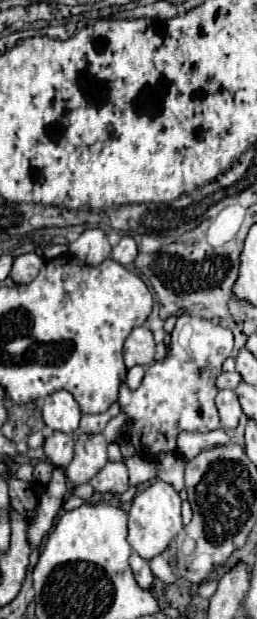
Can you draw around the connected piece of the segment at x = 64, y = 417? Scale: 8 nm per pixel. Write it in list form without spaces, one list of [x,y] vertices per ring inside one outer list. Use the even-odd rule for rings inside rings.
[[[61,390],[43,400],[43,420],[49,430],[73,434],[81,420],[81,410],[69,392]]]

